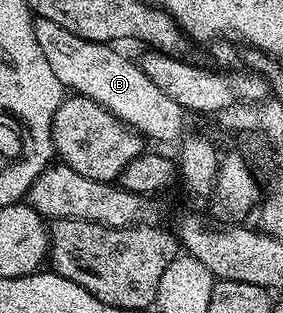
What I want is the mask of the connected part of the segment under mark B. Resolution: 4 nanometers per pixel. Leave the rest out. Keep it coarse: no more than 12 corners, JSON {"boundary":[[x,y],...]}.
{"boundary":[[35,20],[47,68],[148,139],[186,109],[118,47]]}

